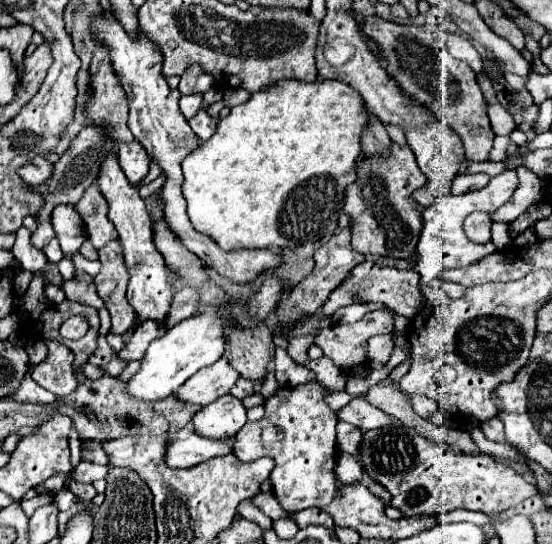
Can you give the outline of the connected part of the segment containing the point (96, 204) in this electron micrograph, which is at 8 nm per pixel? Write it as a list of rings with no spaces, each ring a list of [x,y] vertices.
[[[92,184],[86,192],[84,198],[76,204],[76,210],[82,214],[84,224],[86,224],[86,234],[88,240],[92,242],[94,248],[102,248],[106,242],[116,240],[116,228],[108,220],[108,204],[104,202],[104,196],[100,194],[98,186]]]

